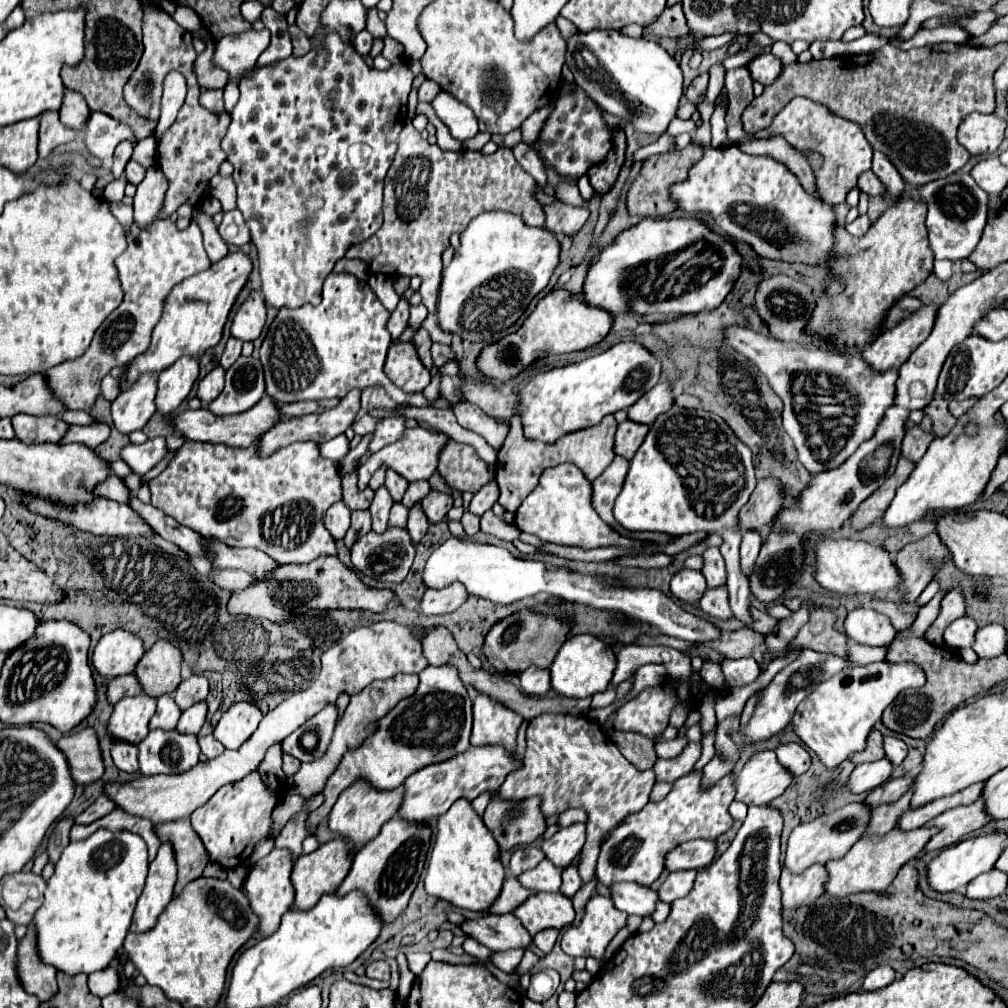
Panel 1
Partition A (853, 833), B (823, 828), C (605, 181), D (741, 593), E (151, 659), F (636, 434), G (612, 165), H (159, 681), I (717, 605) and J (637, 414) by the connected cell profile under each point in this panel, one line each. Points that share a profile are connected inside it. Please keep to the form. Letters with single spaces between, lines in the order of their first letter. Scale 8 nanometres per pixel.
A B
C G
D
E H
F
I
J

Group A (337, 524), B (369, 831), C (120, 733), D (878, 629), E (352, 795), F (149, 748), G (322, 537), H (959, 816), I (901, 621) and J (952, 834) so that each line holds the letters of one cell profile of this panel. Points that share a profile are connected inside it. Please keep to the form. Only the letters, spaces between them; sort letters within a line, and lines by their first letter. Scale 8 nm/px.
A
B E
C
D
F
G
H J
I

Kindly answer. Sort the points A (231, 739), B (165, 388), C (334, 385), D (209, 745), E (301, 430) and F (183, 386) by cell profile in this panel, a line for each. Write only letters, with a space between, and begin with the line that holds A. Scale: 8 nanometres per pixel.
A
B F
C
D
E

